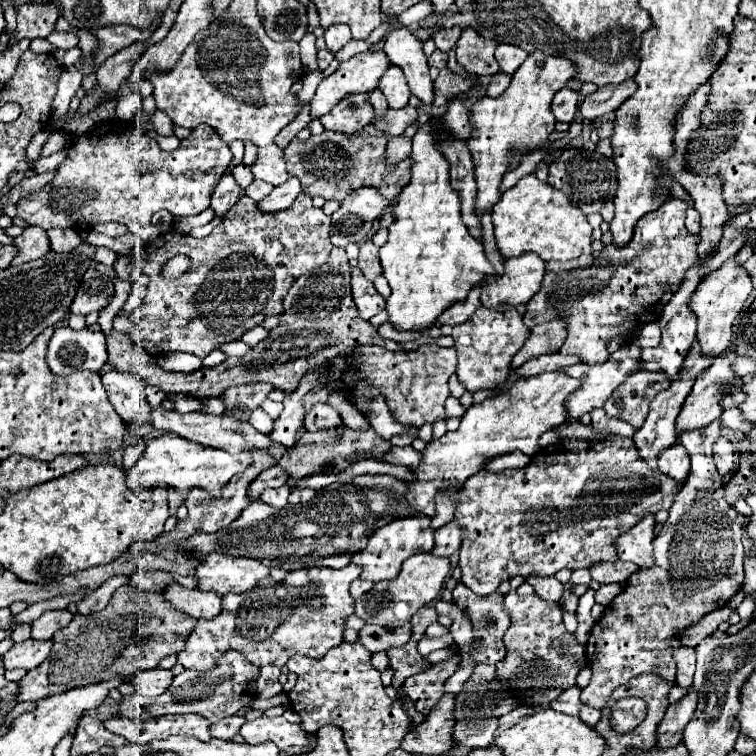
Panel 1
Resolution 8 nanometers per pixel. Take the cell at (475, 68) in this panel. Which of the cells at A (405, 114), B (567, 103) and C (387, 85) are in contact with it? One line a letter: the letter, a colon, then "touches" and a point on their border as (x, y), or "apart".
A: apart
B: apart
C: apart

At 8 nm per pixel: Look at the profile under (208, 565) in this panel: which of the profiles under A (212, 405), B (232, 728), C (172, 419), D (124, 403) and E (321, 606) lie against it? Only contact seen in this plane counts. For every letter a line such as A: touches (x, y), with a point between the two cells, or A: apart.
A: apart
B: apart
C: apart
D: apart
E: touches (248, 590)

